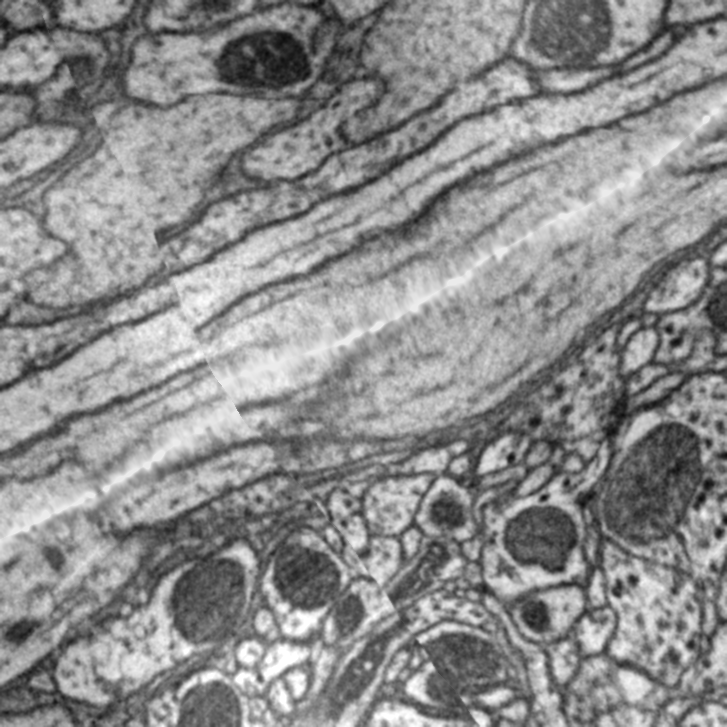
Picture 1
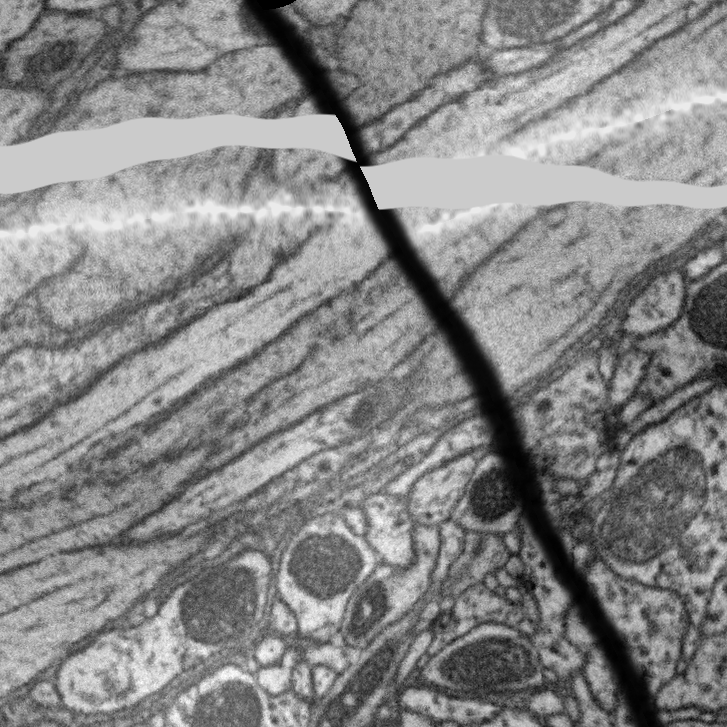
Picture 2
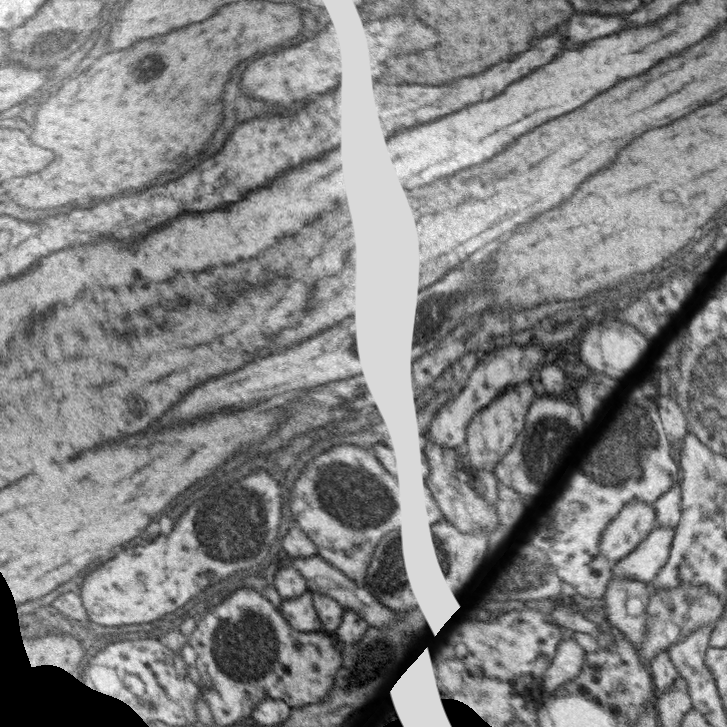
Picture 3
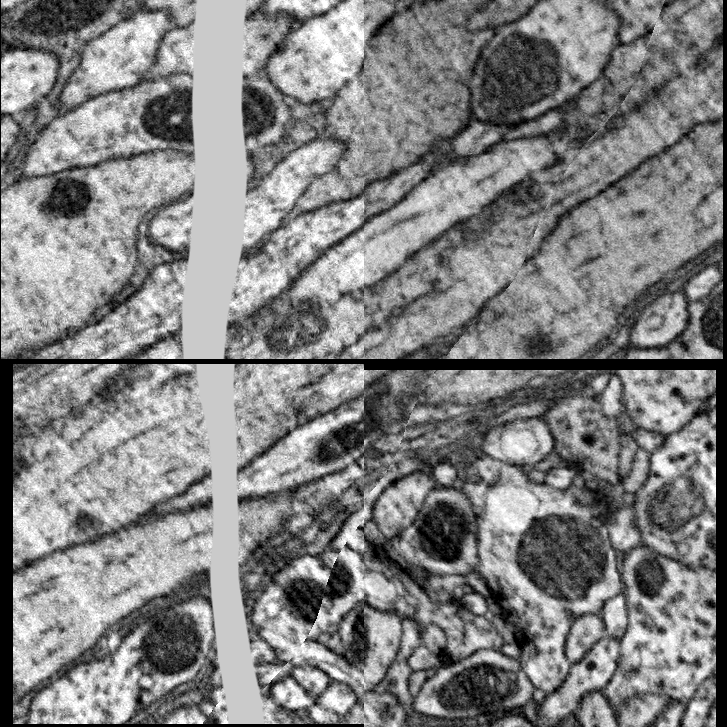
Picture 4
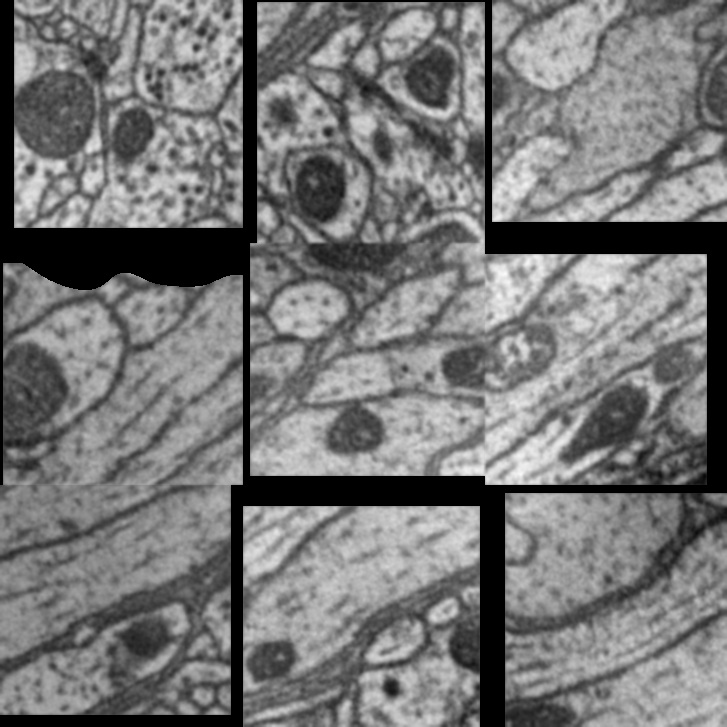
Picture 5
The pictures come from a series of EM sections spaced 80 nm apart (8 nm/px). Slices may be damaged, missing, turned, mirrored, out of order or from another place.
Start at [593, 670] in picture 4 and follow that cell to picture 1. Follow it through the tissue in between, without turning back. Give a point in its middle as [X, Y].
[591, 634]

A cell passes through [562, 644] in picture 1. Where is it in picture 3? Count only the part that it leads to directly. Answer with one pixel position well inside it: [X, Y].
[626, 598]

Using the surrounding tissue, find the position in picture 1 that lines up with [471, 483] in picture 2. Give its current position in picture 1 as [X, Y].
[425, 503]

